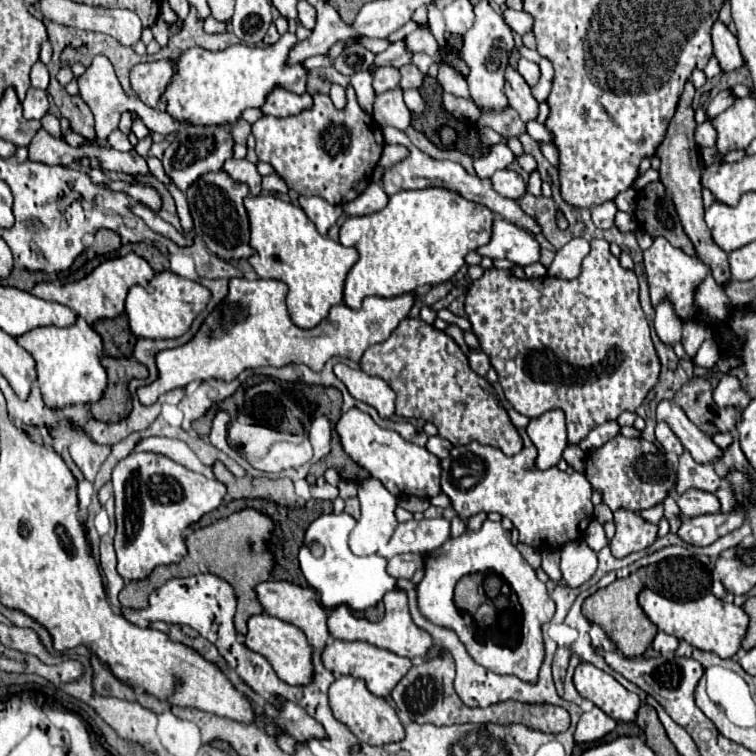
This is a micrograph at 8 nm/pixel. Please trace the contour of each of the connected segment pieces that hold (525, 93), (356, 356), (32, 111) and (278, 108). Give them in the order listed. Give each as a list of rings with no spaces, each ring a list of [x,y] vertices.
[[[511,63],[505,69],[505,95],[509,99],[509,107],[513,107],[523,121],[537,117],[537,101],[533,99],[525,79]]]
[[[245,277],[241,279],[231,279],[229,281],[229,295],[215,307],[213,313],[207,315],[207,319],[201,323],[199,331],[193,335],[193,339],[189,339],[185,345],[179,345],[175,349],[163,349],[155,355],[155,363],[157,363],[157,379],[149,385],[143,385],[137,389],[137,397],[141,401],[141,405],[153,405],[163,391],[173,391],[177,387],[185,387],[191,381],[207,381],[207,379],[219,379],[219,381],[233,381],[237,379],[245,369],[255,369],[255,367],[285,367],[285,365],[307,365],[313,371],[321,371],[323,365],[331,359],[331,357],[345,357],[351,361],[359,361],[361,355],[365,353],[367,347],[375,345],[375,343],[383,343],[393,329],[399,325],[401,319],[405,319],[409,315],[409,309],[415,301],[415,297],[411,293],[401,295],[401,297],[391,297],[391,299],[383,299],[383,297],[367,297],[363,301],[363,307],[359,311],[349,309],[347,305],[335,305],[329,311],[329,317],[313,329],[301,329],[297,325],[293,325],[291,317],[289,317],[289,309],[287,309],[287,285],[283,285],[281,281],[265,281],[265,279],[255,279],[249,281]]]
[[[31,87],[23,99],[23,115],[25,119],[39,119],[47,113],[47,93],[43,89]]]
[[[273,87],[273,91],[267,95],[261,111],[265,115],[275,115],[275,117],[289,117],[289,115],[295,115],[295,113],[301,113],[303,109],[309,109],[311,107],[311,95],[309,93],[303,93],[303,95],[297,95],[297,93],[291,93],[283,87]]]

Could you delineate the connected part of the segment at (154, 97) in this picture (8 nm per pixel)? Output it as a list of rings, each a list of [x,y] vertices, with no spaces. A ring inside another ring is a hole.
[[[161,59],[155,63],[139,63],[135,65],[135,69],[131,69],[131,89],[145,105],[157,107],[159,97],[167,87],[167,81],[171,81],[173,73],[175,61],[171,59]]]

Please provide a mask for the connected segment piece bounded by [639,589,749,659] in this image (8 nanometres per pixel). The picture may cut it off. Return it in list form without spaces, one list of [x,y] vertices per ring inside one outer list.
[[[645,589],[639,595],[639,603],[641,603],[643,611],[647,613],[647,617],[661,631],[665,631],[677,639],[683,639],[701,651],[717,653],[721,659],[729,659],[739,651],[741,641],[743,641],[747,627],[749,627],[749,617],[741,607],[737,607],[735,603],[725,603],[723,599],[717,599],[711,593],[697,599],[697,601],[677,603],[677,601],[669,601],[665,597]]]

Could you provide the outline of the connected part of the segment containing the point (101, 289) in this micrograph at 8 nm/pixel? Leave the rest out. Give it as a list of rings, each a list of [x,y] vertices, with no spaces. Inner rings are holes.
[[[127,253],[125,257],[115,257],[115,259],[103,261],[81,281],[59,285],[59,287],[53,283],[37,283],[31,289],[31,293],[45,301],[57,301],[57,303],[67,305],[69,309],[73,309],[77,315],[81,315],[91,325],[97,319],[117,317],[125,309],[125,297],[127,297],[129,287],[135,283],[147,285],[153,275],[155,275],[155,271],[143,257],[139,257],[137,253]]]

